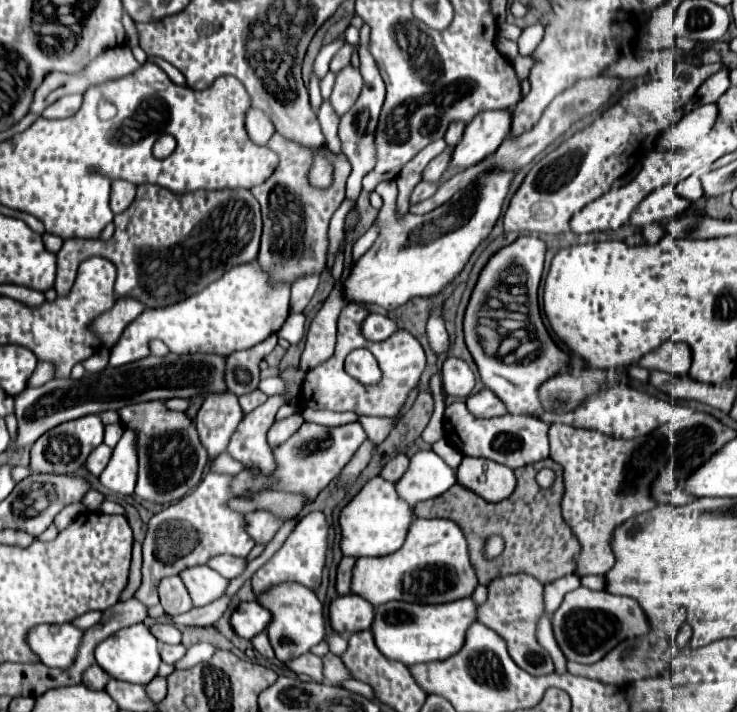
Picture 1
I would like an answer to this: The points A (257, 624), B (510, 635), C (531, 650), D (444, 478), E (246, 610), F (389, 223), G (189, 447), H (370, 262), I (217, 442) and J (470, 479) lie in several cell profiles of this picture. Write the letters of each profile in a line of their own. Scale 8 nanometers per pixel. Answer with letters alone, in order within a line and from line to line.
A E
B C
D
F H
G
I
J

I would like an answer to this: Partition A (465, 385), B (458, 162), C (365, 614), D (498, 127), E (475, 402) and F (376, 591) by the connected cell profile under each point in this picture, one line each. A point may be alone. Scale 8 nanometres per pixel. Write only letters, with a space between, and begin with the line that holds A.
A
B D
C
E
F

